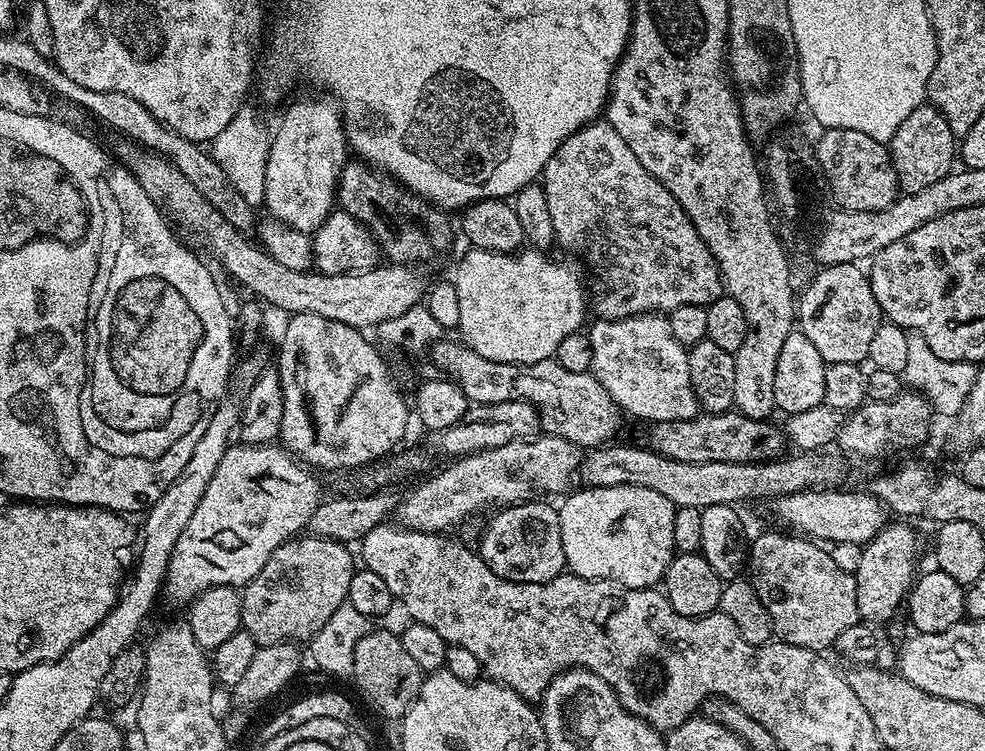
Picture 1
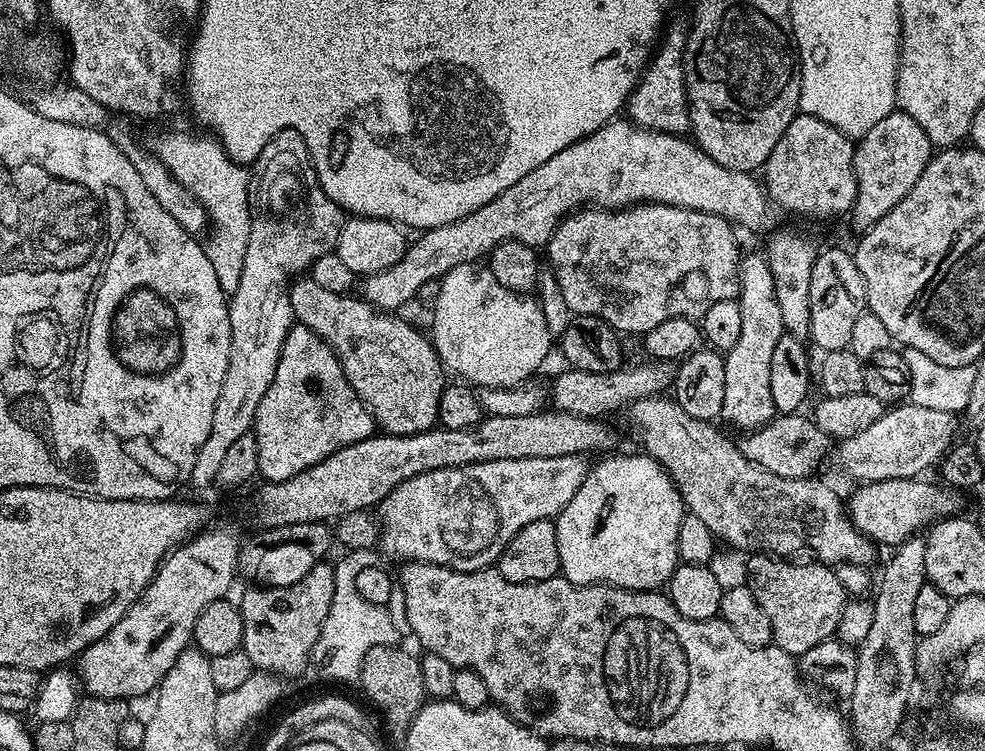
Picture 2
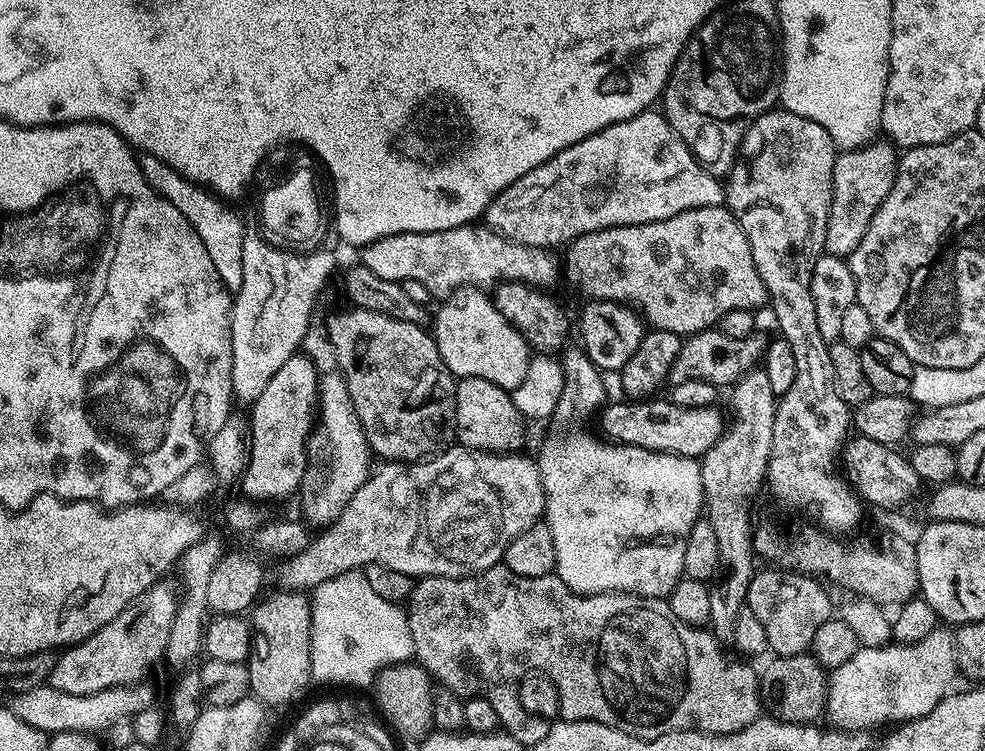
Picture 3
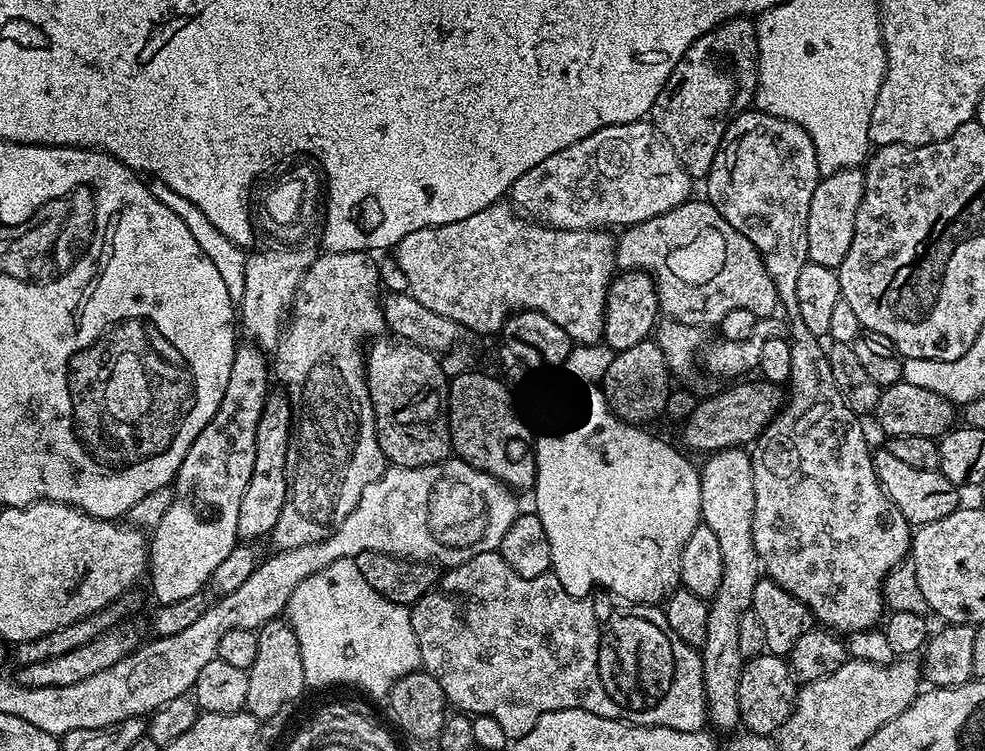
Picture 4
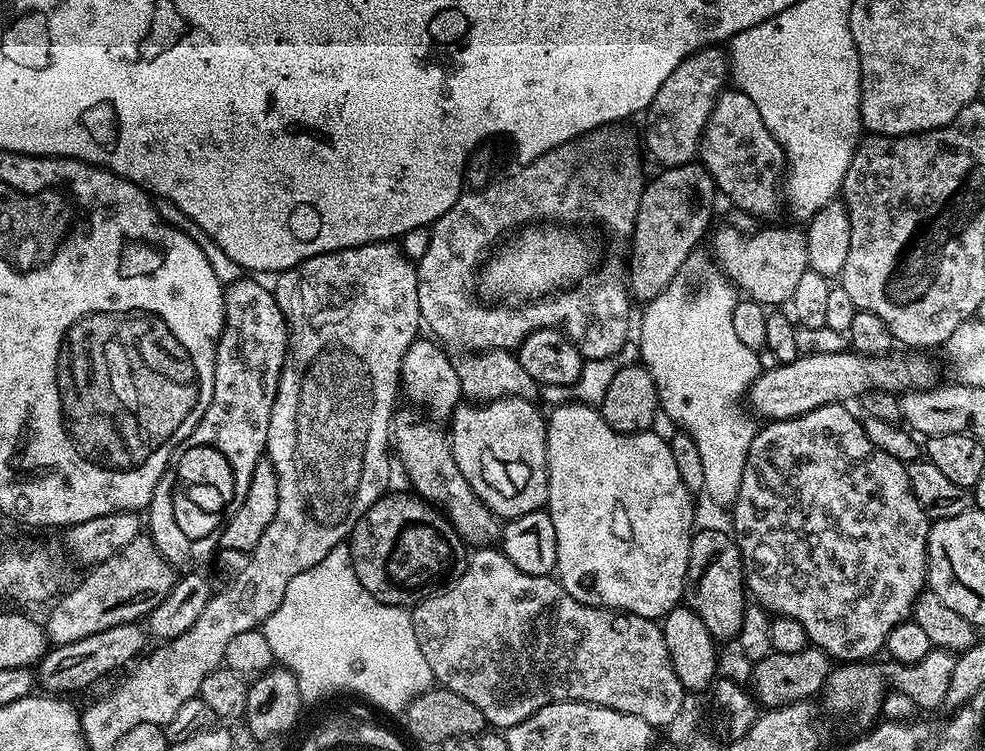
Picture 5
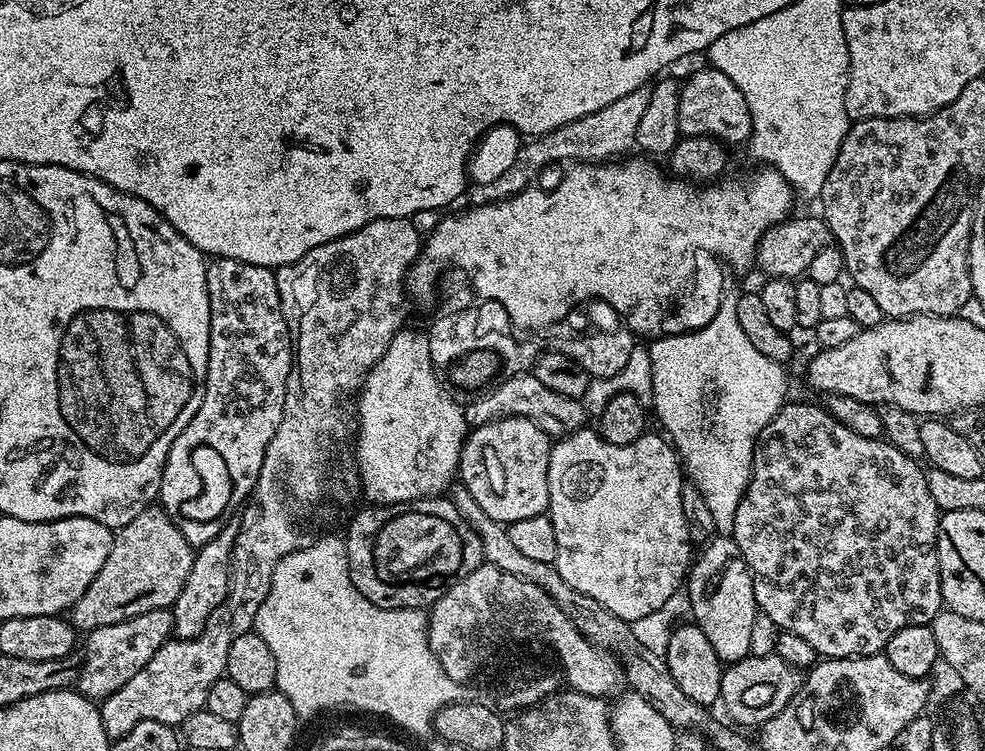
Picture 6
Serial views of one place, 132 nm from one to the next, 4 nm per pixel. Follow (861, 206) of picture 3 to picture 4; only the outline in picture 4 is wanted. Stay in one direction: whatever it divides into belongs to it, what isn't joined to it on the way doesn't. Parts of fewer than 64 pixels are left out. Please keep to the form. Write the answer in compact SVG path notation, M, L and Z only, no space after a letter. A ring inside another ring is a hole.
M860 168L838 170L824 176L810 198L810 218L806 218L806 250L811 263L839 269L850 254L850 242L854 242L854 218L858 218L858 206L864 193L864 174Z

